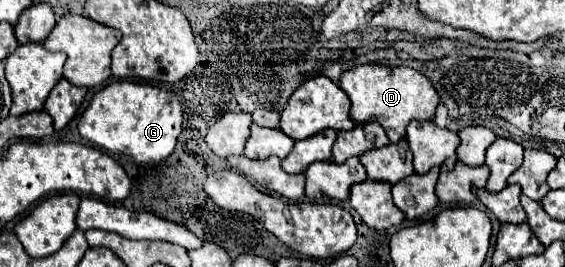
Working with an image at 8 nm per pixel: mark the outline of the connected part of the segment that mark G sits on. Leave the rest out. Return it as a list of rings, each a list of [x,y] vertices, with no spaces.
[[[114,81],[100,89],[78,121],[78,131],[90,143],[132,157],[137,164],[153,165],[170,157],[182,131],[182,105],[172,91],[148,83]]]

